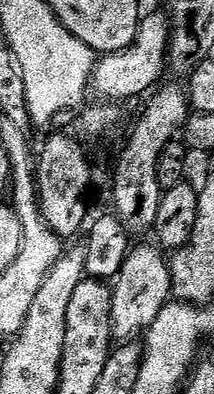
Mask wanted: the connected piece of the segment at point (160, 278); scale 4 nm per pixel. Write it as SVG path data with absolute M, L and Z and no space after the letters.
M154 243L135 246L118 274L112 292L110 320L115 338L128 341L148 330L173 296L171 264L163 248Z

